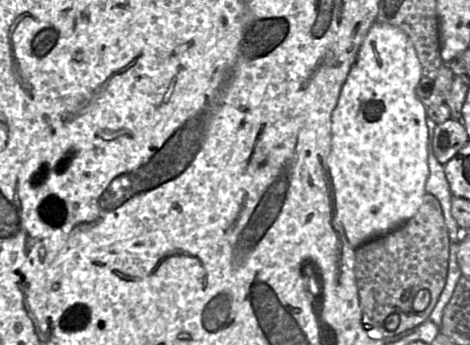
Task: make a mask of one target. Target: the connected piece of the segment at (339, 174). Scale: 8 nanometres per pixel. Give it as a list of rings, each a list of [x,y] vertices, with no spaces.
[[[373,23],[331,113],[333,203],[336,218],[354,248],[409,220],[426,193],[427,107],[416,95],[421,78],[422,67],[409,36],[393,25]]]

